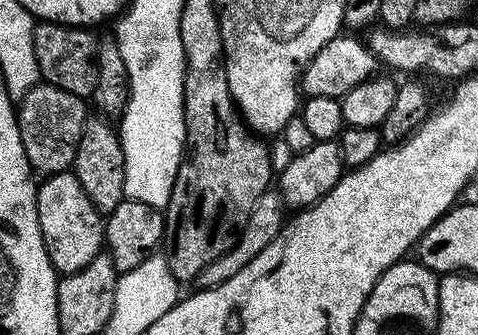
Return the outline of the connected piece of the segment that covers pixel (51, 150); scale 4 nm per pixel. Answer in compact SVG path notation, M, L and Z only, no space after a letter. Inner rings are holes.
M39 82L19 101L16 113L25 156L32 170L42 176L65 173L74 162L88 111L85 99L64 89Z

